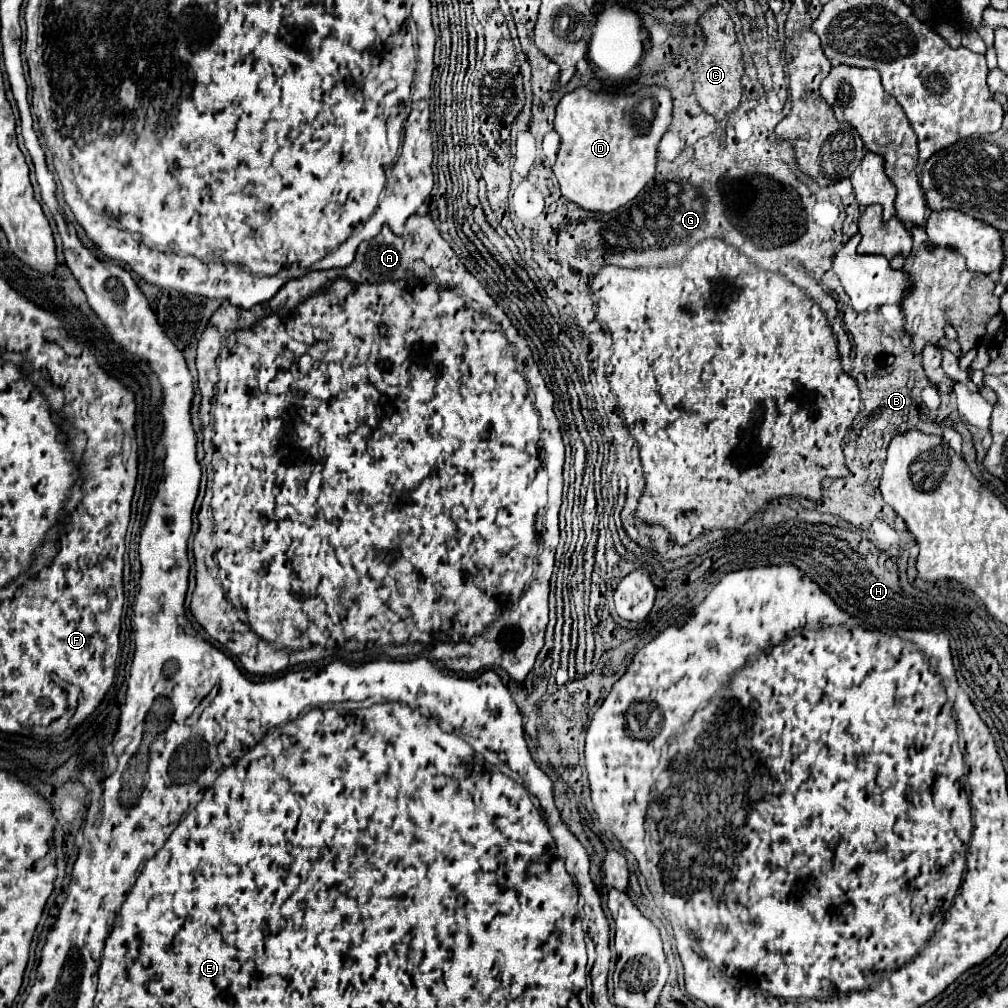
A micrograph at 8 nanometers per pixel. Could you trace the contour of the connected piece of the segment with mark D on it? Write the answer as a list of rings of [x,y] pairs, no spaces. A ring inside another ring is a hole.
[[[657,85],[641,87],[631,95],[595,93],[587,87],[563,95],[555,117],[561,147],[553,165],[563,197],[587,211],[601,213],[615,211],[635,199],[655,175],[657,145],[669,129],[671,117],[671,91]]]

